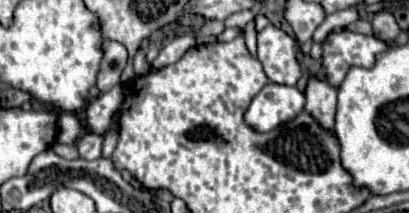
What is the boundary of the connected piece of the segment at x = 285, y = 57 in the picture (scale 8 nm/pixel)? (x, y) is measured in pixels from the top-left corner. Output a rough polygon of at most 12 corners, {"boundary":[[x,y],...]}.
{"boundary":[[271,23],[257,33],[257,59],[273,83],[303,75],[295,39]]}

